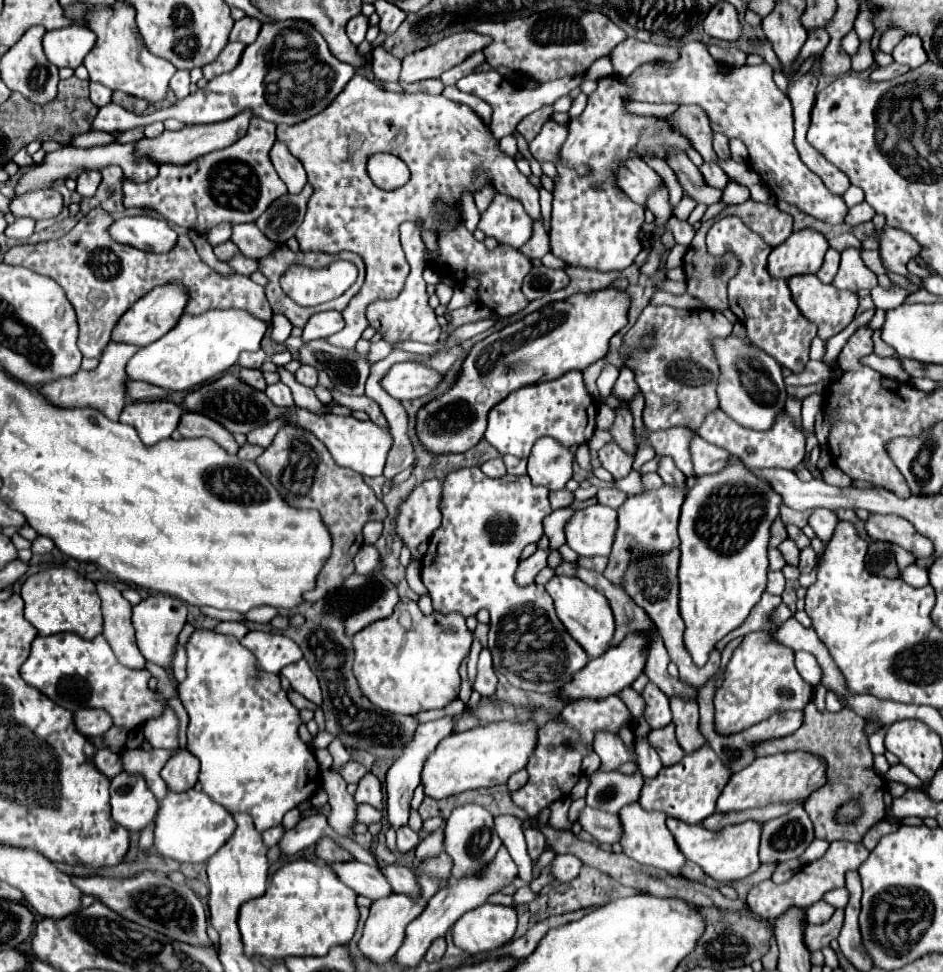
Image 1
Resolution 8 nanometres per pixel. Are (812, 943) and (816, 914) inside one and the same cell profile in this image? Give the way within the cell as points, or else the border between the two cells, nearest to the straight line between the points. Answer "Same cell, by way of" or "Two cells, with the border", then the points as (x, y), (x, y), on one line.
Two cells, with the border (807, 924), (823, 925), (823, 923), (827, 923), (827, 921), (831, 919), (833, 913), (835, 913), (836, 910)

